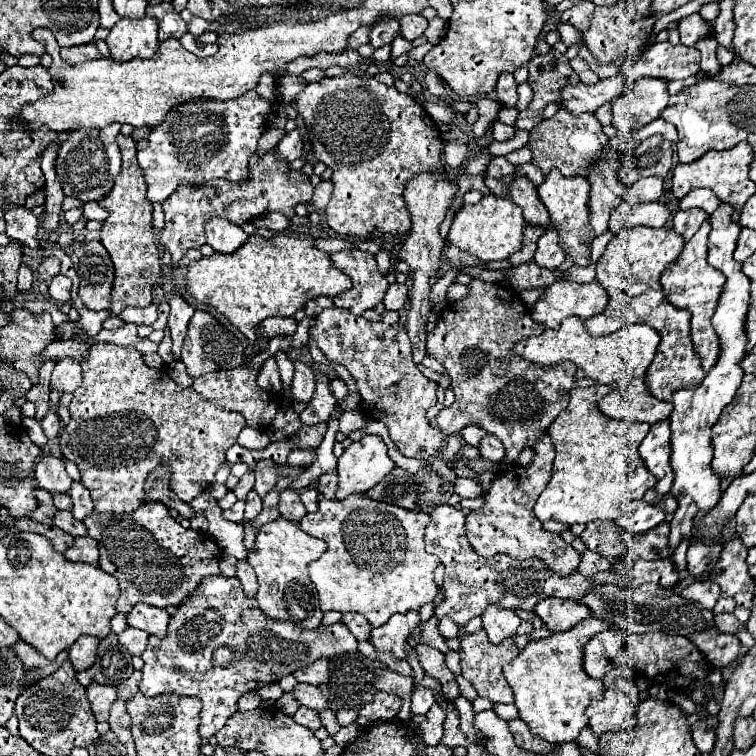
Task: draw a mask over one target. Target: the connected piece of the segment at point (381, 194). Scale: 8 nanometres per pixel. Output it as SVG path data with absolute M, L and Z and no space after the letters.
M384 73L382 79L378 77L356 77L356 75L340 75L340 77L326 77L318 83L306 83L306 87L298 93L298 97L294 99L294 109L298 109L298 119L300 119L300 125L302 129L306 131L306 137L310 139L312 143L312 149L314 149L314 155L326 165L332 169L332 183L334 183L334 191L332 191L332 199L326 207L326 223L330 229L334 229L336 233L340 233L342 237L370 237L372 233L380 233L380 235L406 235L410 231L410 213L406 209L406 203L404 203L404 197L402 197L402 191L408 183L408 179L412 179L414 175L422 173L422 171L436 171L438 169L444 169L442 167L442 149L444 149L444 139L442 139L442 133L438 131L436 123L430 119L430 115L426 115L426 109L410 95L406 93L400 93L396 87L394 87L394 77L390 73Z

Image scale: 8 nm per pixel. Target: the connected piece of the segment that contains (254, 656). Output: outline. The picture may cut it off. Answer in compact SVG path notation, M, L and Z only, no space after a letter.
M214 575L202 579L196 591L186 599L186 603L178 605L178 611L170 617L168 633L164 639L150 637L148 647L142 653L144 667L142 667L142 681L140 693L154 697L158 693L176 693L176 695L196 695L202 699L202 725L200 735L210 739L216 731L226 723L230 715L238 711L236 703L240 695L248 691L256 691L266 683L276 683L284 675L290 675L294 669L314 663L320 657L336 657L346 651L356 651L358 641L352 637L350 629L344 623L334 625L320 625L316 629L302 629L294 627L286 621L274 621L266 617L258 607L256 601L246 597L238 577Z

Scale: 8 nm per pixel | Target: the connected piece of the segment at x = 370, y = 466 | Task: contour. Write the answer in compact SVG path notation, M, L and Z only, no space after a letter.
M364 435L352 443L338 459L336 499L342 501L352 493L366 493L394 469L388 447L378 435Z

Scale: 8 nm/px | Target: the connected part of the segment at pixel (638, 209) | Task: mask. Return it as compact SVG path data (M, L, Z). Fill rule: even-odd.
M622 202L612 211L612 221L610 221L610 231L618 233L620 227L626 225L646 226L661 228L666 225L670 217L670 209L664 203L640 203L633 206Z

